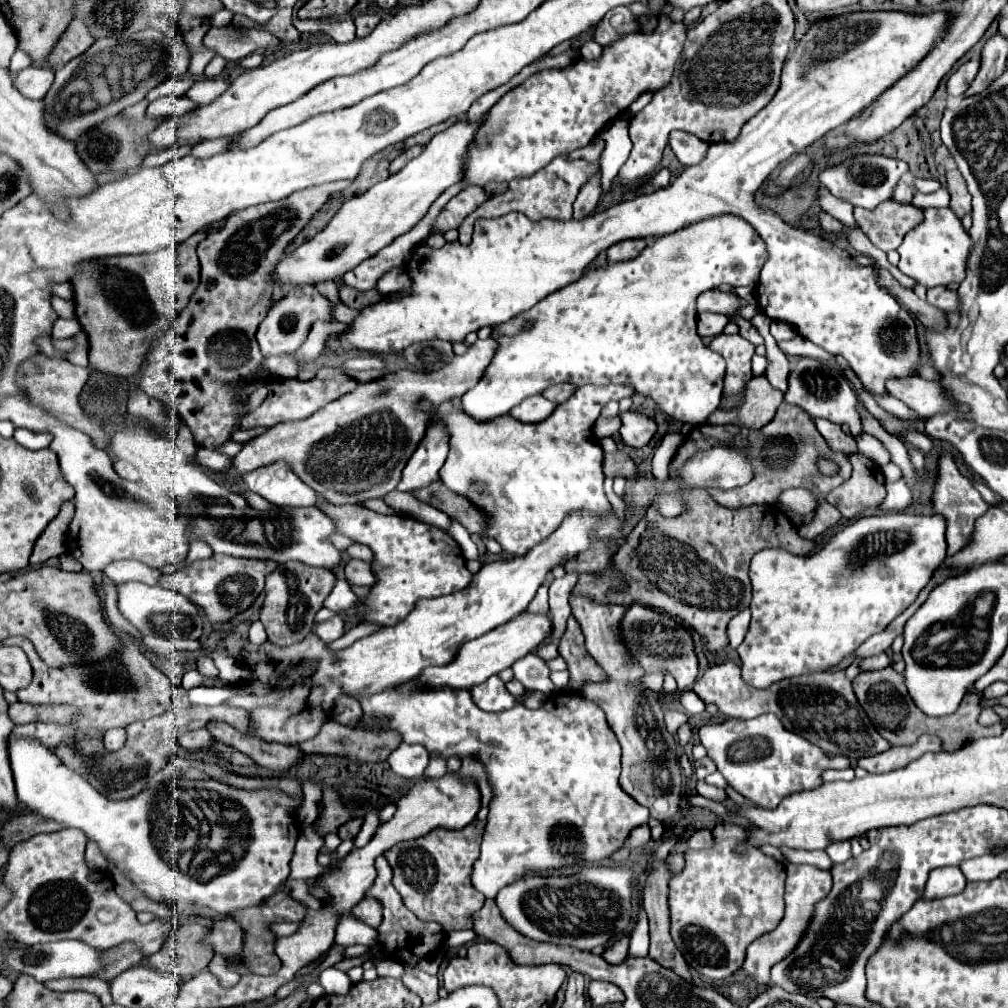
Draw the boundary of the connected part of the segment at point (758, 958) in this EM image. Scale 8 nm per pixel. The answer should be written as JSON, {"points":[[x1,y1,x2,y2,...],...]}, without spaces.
{"points":[[788,865,786,873,788,873,788,879,786,879,786,897,784,897,786,899,784,919,780,921,780,925,774,931,764,933,762,937,758,937,746,949,746,959,744,959,742,969,750,977,754,977,754,981,758,985,770,985,770,969,772,969,772,965,776,965,782,959,792,955,792,951,798,947,798,943,804,937,804,931,808,929,808,925,812,921,814,905,818,901,826,899,830,889,832,889,832,875,830,875,830,871,822,871,822,869,814,867,814,865]]}

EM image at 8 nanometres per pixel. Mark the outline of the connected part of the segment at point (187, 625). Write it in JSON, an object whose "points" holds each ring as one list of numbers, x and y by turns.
{"points":[[128,581,116,585,118,611,142,633,166,639,200,639,202,637,202,617,198,607,174,589,160,585,146,585,138,581]]}

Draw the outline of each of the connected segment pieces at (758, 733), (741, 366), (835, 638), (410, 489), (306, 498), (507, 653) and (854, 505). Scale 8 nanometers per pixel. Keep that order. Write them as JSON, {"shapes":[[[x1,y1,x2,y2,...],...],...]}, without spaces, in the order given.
{"shapes":[[[760,715,756,719,726,719,718,725,704,725,698,731,700,743,708,757,716,763,728,785,758,807,778,807,786,795,820,787,820,775,826,769,844,769,848,759,826,757,824,751,812,747,800,735,786,731,776,715]],[[716,335,710,341,710,349,726,359,722,407,728,409,740,405,744,385,752,379,750,359,754,355,754,345,744,341,740,335]],[[888,513,888,515,874,515,874,517,862,517,854,521,852,525,844,527,840,533,836,533,820,551,810,553,806,557,798,557,786,549,762,549,752,557,750,565,750,581,752,581,752,623,750,629,742,641,742,645,736,649,742,661,742,679,754,687,754,689,768,689,772,683,778,683,788,677,798,675,810,675,810,673,824,673,836,667,840,661,844,661,848,655,852,655,868,637,874,633,880,633,888,627,892,619,896,619,902,611,906,611,914,599,918,597,920,589,930,581,932,573,940,567,940,563,946,559,946,519,938,513,934,515,910,515,910,513]],[[428,427,424,439,420,441,420,447,406,463,396,491,414,495,416,491,438,481,438,471,444,465,446,455,448,445,444,443,444,431,440,431,440,427]],[[286,461,258,467,246,473,242,481,272,505,308,507,318,503,316,491,310,489]],[[550,613,518,615,516,619,512,619,512,623,506,623,504,627,496,627,496,631,488,631,488,635,482,635,480,639,472,639,472,643,466,643,460,649,460,655,456,655,456,663,452,663,452,667,436,667,436,671,422,671,420,681,440,683,454,689,470,689,478,683,484,683,488,677,508,669,514,661,522,659,524,655,532,653,550,635,552,627,554,621]],[[854,453,848,459,852,463,852,477,838,487,838,511,846,519,858,519,884,501,886,487,882,469,866,455]]]}

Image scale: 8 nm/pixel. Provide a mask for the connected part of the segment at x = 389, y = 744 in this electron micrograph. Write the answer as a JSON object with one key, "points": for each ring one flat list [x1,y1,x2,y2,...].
{"points":[[326,719,322,723,322,729,316,737,304,741,304,743,296,743,296,747,302,753,320,753,320,755,338,755,338,757,346,757,352,761,370,761,370,763,378,763,378,761,386,761,388,755,400,745,400,735,396,731,386,731,386,733,372,733,366,729,352,729,346,725,340,725,336,721]]}

